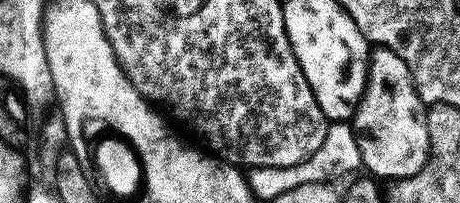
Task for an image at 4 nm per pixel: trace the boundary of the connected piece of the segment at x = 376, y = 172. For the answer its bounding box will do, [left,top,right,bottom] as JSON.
[353,48,431,180]

